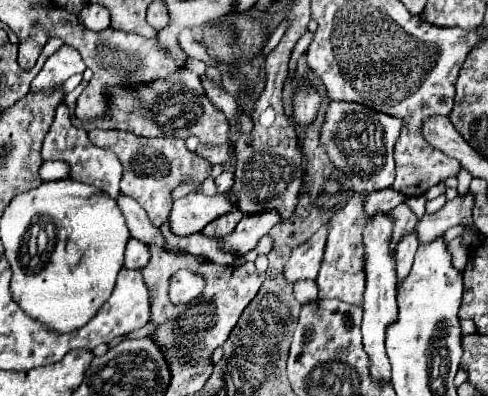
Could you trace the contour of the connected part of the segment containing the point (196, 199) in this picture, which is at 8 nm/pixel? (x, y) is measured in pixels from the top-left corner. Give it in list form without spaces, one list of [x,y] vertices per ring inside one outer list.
[[[202,192],[190,194],[172,204],[168,226],[176,236],[190,236],[202,232],[208,222],[230,210],[234,208],[226,194],[216,194],[212,198],[204,196]]]

